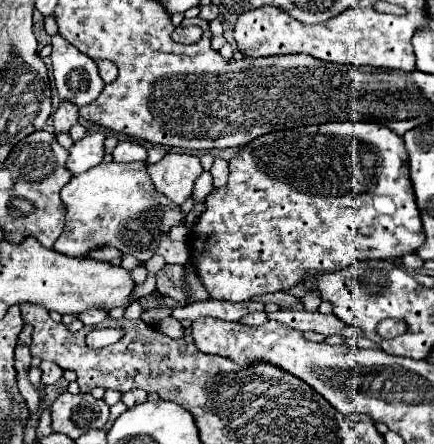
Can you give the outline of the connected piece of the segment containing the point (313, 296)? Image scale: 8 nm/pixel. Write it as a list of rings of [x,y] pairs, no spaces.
[[[307,291],[301,300],[306,311],[317,311],[322,302],[316,291]]]

